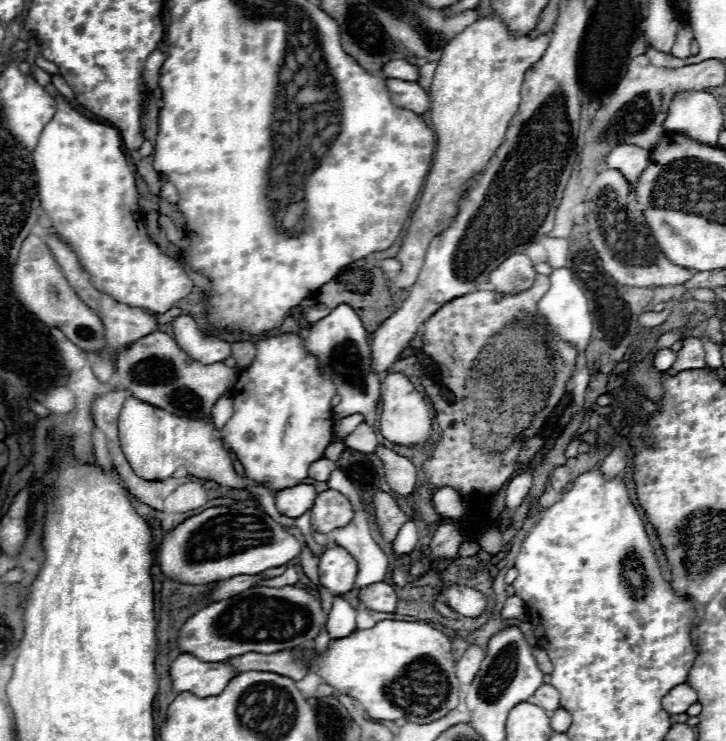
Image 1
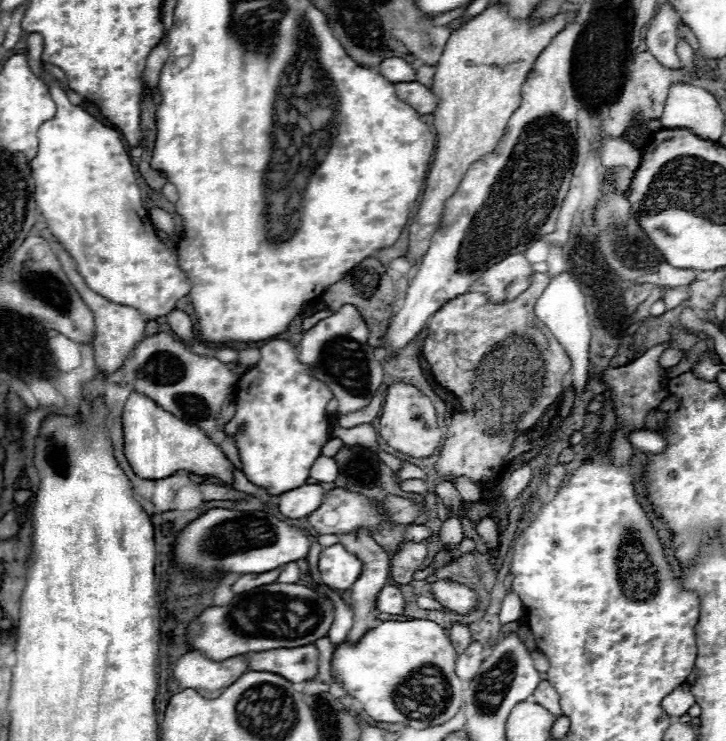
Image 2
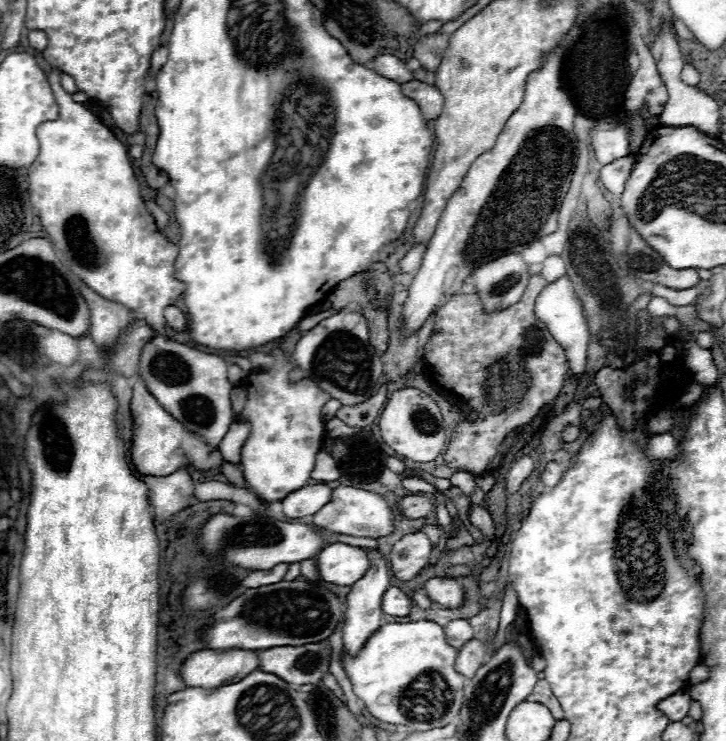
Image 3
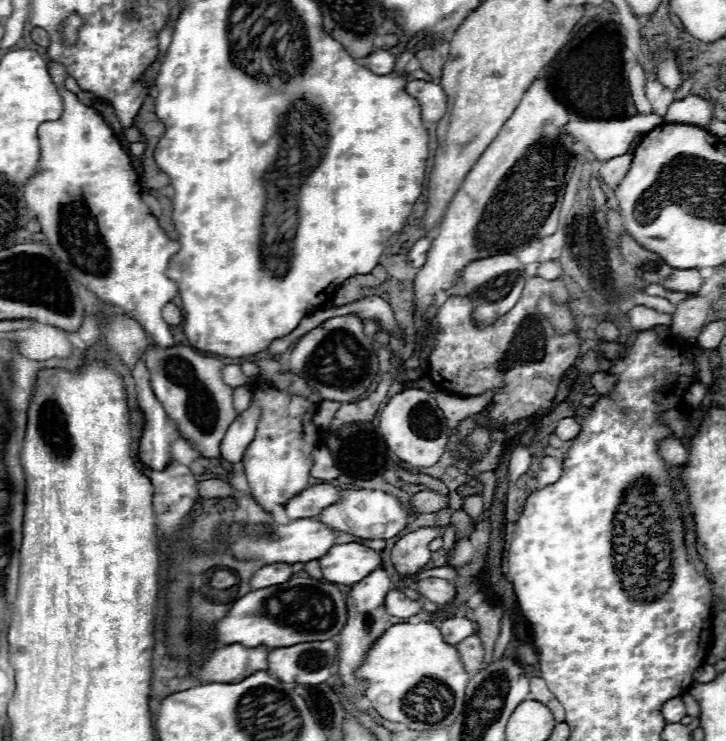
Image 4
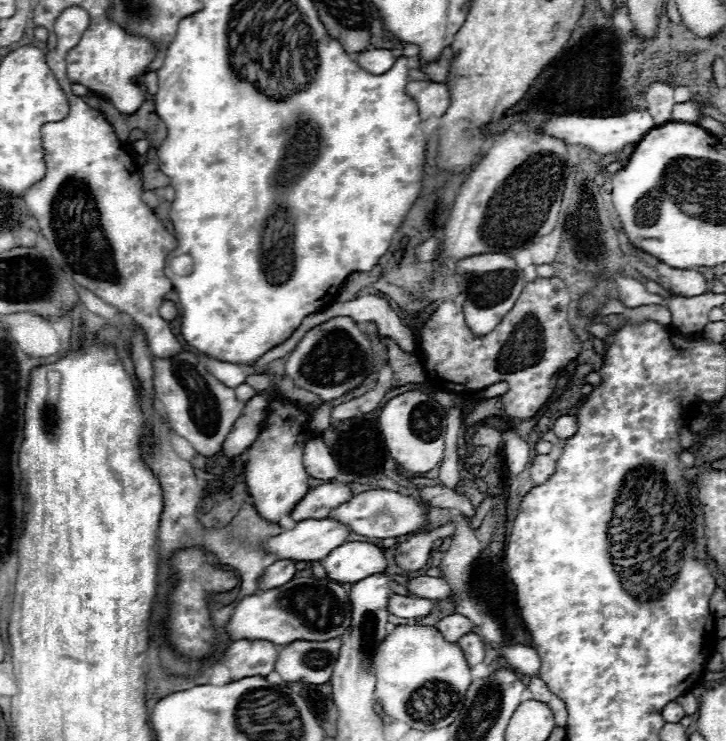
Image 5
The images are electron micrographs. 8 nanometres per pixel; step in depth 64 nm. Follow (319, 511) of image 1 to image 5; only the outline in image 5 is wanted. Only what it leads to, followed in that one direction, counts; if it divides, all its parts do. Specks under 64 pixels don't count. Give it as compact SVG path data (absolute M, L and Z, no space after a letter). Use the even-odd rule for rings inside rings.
M366 490L360 494L354 494L348 502L334 508L328 518L334 518L336 522L348 526L352 532L368 538L398 538L404 534L416 534L424 530L426 524L426 506L418 498L402 496L398 492L390 490Z

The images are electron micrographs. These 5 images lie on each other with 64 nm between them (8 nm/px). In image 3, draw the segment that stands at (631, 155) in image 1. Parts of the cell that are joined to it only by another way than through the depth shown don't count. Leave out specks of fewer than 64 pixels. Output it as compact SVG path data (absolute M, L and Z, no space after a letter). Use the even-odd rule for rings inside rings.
M628 126L618 128L596 128L592 130L592 146L600 164L610 164L624 156L630 156L628 150Z

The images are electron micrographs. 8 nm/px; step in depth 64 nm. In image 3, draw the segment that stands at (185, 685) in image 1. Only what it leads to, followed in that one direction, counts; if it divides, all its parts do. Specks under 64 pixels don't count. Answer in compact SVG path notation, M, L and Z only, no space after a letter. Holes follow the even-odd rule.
M198 650L182 662L180 676L186 686L214 690L224 682L238 682L254 670L258 670L258 656L252 650Z

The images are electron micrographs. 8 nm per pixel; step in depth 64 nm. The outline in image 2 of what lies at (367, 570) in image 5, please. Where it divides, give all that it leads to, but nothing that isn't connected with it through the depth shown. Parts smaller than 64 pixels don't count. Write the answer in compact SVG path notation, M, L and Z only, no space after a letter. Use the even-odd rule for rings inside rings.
M342 544L324 548L318 562L322 582L332 590L348 590L362 572L362 562Z

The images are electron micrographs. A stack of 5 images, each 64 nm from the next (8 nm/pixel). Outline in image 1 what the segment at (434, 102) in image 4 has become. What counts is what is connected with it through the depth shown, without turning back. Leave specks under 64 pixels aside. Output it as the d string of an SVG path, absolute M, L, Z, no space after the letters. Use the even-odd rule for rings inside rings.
M388 78L386 90L390 94L390 100L400 108L412 110L416 114L424 114L430 110L430 98L416 82L402 82Z

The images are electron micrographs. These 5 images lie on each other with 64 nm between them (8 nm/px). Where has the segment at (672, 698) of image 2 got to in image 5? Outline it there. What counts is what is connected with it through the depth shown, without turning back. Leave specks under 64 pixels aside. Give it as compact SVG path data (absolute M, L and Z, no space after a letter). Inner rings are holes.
M674 700L674 702L668 702L662 710L662 716L666 722L680 722L686 714L684 714L684 708Z

